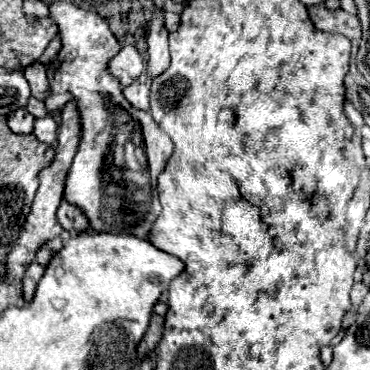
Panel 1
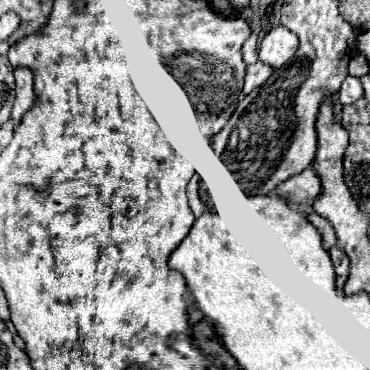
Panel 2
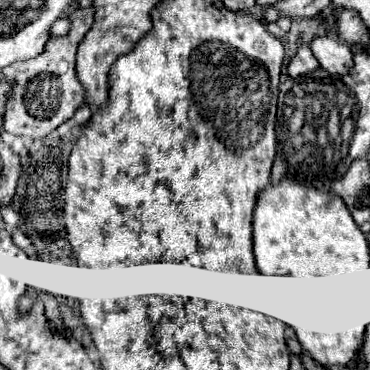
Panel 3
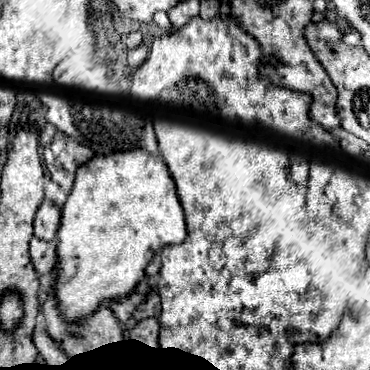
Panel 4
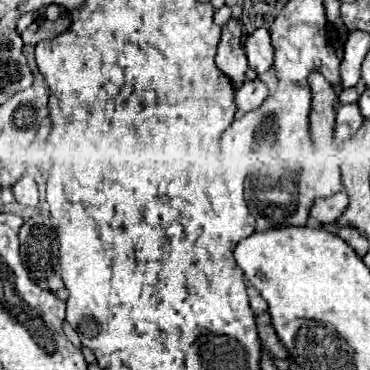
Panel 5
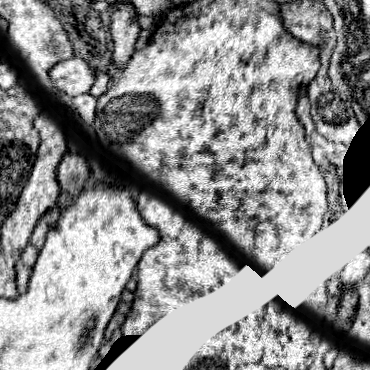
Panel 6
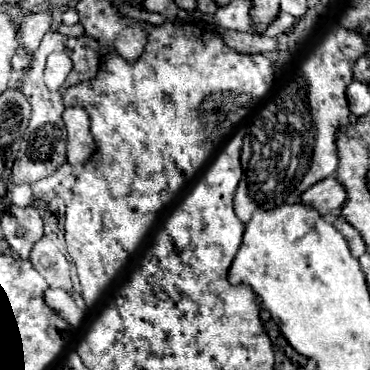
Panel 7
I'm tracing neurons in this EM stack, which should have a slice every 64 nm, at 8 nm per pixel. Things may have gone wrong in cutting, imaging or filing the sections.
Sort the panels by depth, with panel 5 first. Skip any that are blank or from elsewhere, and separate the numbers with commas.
5, 1, 6, 2, 7, 4, 3

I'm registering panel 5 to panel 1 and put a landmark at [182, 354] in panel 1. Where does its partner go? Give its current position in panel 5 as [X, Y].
[239, 352]

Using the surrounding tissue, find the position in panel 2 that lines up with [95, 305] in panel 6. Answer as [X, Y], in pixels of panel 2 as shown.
[245, 332]

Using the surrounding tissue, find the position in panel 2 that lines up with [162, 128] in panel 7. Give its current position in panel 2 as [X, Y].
[96, 83]

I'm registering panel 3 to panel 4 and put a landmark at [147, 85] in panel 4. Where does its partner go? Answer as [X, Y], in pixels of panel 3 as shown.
[264, 49]

